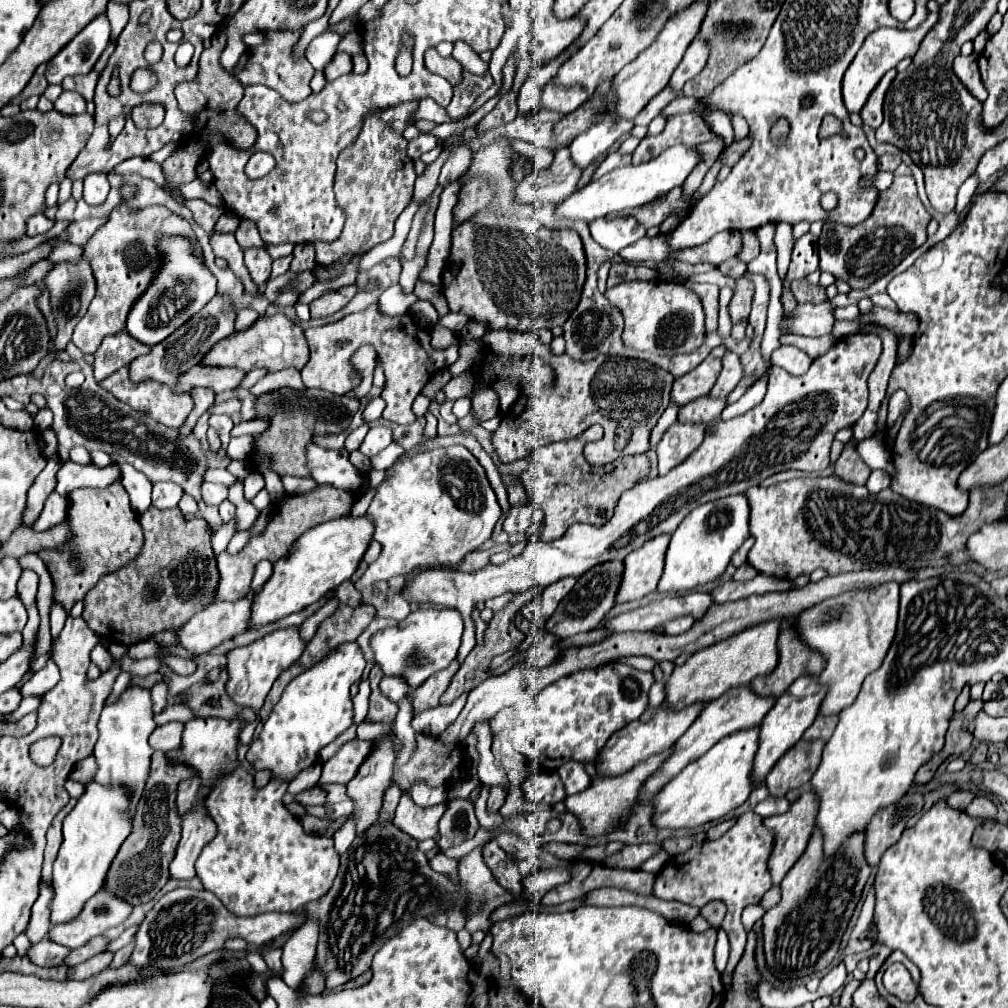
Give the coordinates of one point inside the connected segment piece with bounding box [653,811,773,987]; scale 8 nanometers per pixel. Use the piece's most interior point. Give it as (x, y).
(733, 869)

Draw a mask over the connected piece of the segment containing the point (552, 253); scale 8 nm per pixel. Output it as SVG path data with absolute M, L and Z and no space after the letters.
M479 211L475 213L469 221L461 223L459 227L453 229L451 233L451 253L447 257L447 263L443 267L443 289L445 289L445 299L449 303L451 311L459 311L467 317L471 317L473 321L485 323L487 329L513 329L513 331L537 331L537 329L551 329L555 325L563 325L571 311L577 307L579 297L581 297L581 289L585 283L585 253L583 253L583 243L581 237L573 231L573 229L537 229L535 233L525 233L519 231L519 217L515 215L503 215L503 213L495 213L495 211Z

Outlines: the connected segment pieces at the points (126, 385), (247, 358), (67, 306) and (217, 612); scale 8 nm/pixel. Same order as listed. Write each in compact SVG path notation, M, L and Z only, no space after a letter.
M123 367L119 369L117 373L113 373L111 377L107 377L105 381L99 383L103 389L107 389L109 393L113 393L119 401L123 403L129 403L133 409L141 411L141 413L147 413L149 417L153 417L155 421L171 427L171 429L179 429L189 411L193 409L193 397L189 395L173 395L173 391L167 387L167 385L161 385L161 383L153 383L153 381L145 381L145 383L139 383L139 385L133 385L129 381L129 367Z
M275 313L275 315L259 317L249 329L233 333L221 339L219 343L215 343L215 347L207 351L205 359L201 359L201 365L215 367L213 359L237 359L239 369L243 369L245 373L253 369L267 369L267 373L277 373L289 367L295 367L297 371L301 371L301 367L305 367L305 363L309 361L309 347L303 337L301 325L297 325L283 313Z
M83 259L79 265L73 263L59 263L45 279L43 279L45 287L51 291L51 303L53 303L53 313L55 313L55 321L59 327L57 339L55 339L55 347L57 349L65 349L65 345L71 341L73 329L79 323L79 319L85 315L93 295L95 295L95 279L91 275L91 267L87 263L87 259Z
M251 589L243 599L237 599L235 603L211 603L209 607L205 607L205 611L199 611L197 615L193 615L193 619L189 619L189 623L185 623L179 629L179 641L185 649L189 649L195 655L207 653L213 647L221 645L223 641L245 633L251 629L251 605L253 605L253 595L255 591Z

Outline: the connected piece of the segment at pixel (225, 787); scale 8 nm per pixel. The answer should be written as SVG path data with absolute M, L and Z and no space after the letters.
M237 765L237 769L223 777L207 795L205 805L207 813L217 823L217 837L203 847L195 869L197 877L203 881L203 887L219 897L219 901L237 917L253 917L269 911L277 913L293 913L303 909L307 903L321 899L339 869L339 857L335 853L333 841L309 835L303 831L297 817L293 817L287 807L283 805L283 795L287 793L287 783L283 781L269 781L267 787L255 789L253 777Z

